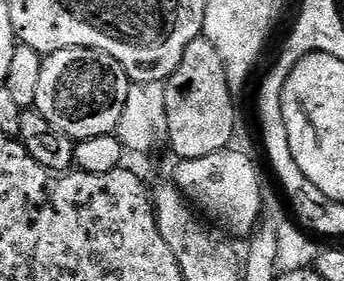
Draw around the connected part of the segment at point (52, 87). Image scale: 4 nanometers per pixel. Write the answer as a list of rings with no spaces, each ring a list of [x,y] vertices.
[[[63,49],[43,58],[42,75],[38,78],[38,99],[34,107],[43,117],[50,119],[58,131],[70,135],[77,142],[92,140],[117,132],[129,84],[128,72],[110,55],[99,53],[97,49]]]

